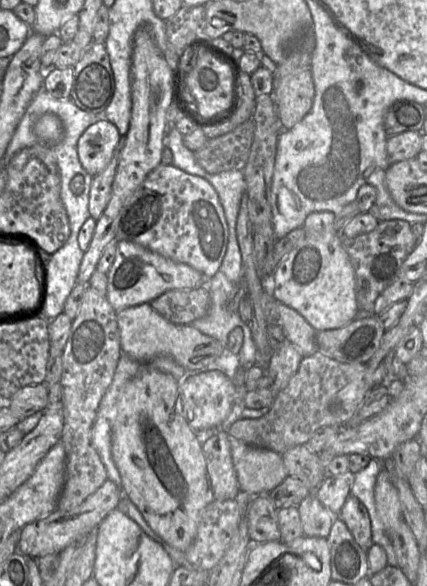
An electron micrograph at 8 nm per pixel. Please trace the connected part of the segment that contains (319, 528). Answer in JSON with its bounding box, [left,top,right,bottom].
[297,492,339,537]

